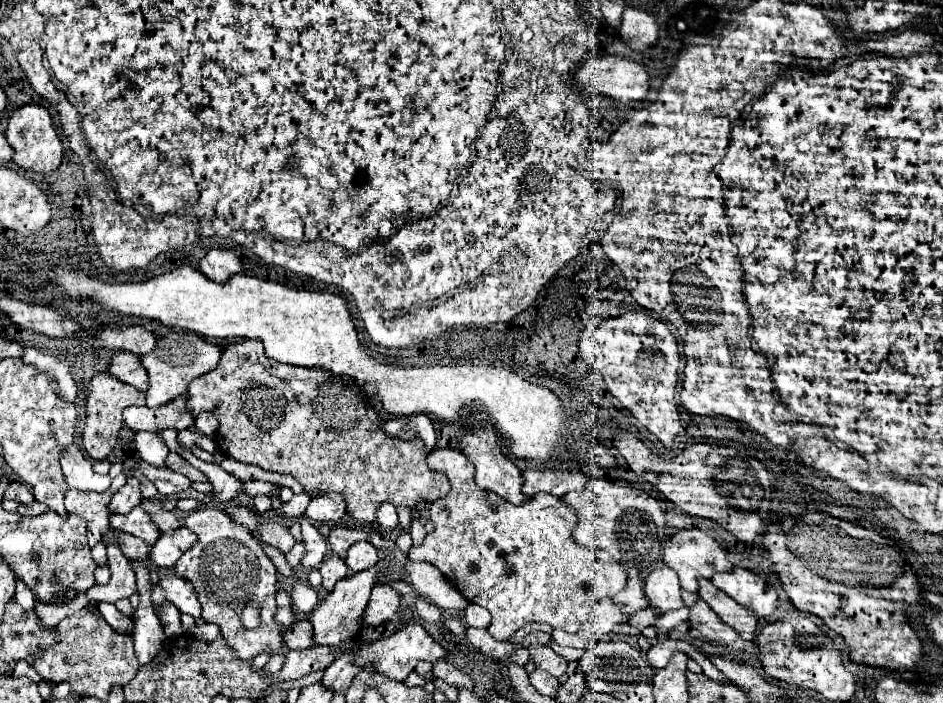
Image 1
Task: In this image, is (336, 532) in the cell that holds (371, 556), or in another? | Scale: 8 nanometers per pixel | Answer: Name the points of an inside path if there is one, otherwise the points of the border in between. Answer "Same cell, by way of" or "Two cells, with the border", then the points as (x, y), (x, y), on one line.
Two cells, with the border (345, 560), (346, 556), (348, 555), (349, 549), (355, 543), (368, 541)

